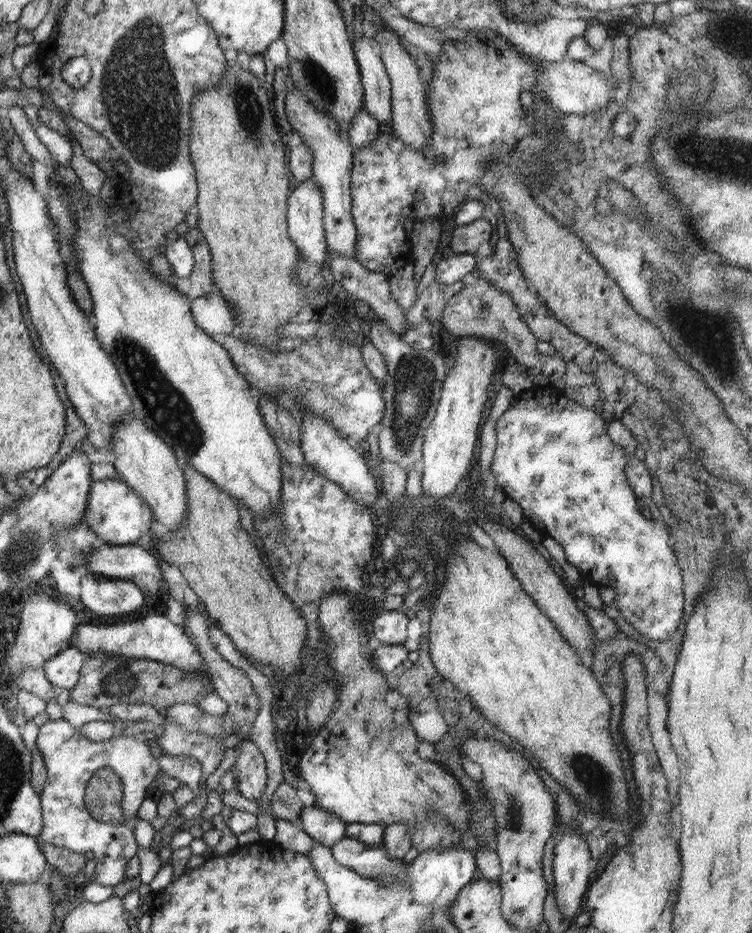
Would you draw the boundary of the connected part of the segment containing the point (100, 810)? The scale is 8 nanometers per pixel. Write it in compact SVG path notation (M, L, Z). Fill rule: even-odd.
M110 768L94 771L85 788L85 807L100 822L120 826L125 821L122 810L123 784Z

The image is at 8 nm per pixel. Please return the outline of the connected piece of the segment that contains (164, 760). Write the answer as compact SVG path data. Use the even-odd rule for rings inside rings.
M171 755L158 758L160 770L172 778L186 783L194 792L197 799L200 795L199 782L202 778L202 766L195 758L172 757Z

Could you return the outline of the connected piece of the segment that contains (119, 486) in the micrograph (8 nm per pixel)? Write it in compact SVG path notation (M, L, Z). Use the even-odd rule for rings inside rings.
M105 479L92 481L87 507L82 522L89 526L95 536L111 545L129 545L147 543L150 536L150 523L153 510L150 505L124 480Z

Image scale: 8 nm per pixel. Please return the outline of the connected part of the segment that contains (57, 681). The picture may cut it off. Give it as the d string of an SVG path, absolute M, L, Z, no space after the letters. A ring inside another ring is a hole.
M73 647L56 654L43 666L47 680L54 687L71 691L79 682L80 671L86 661L86 656Z

